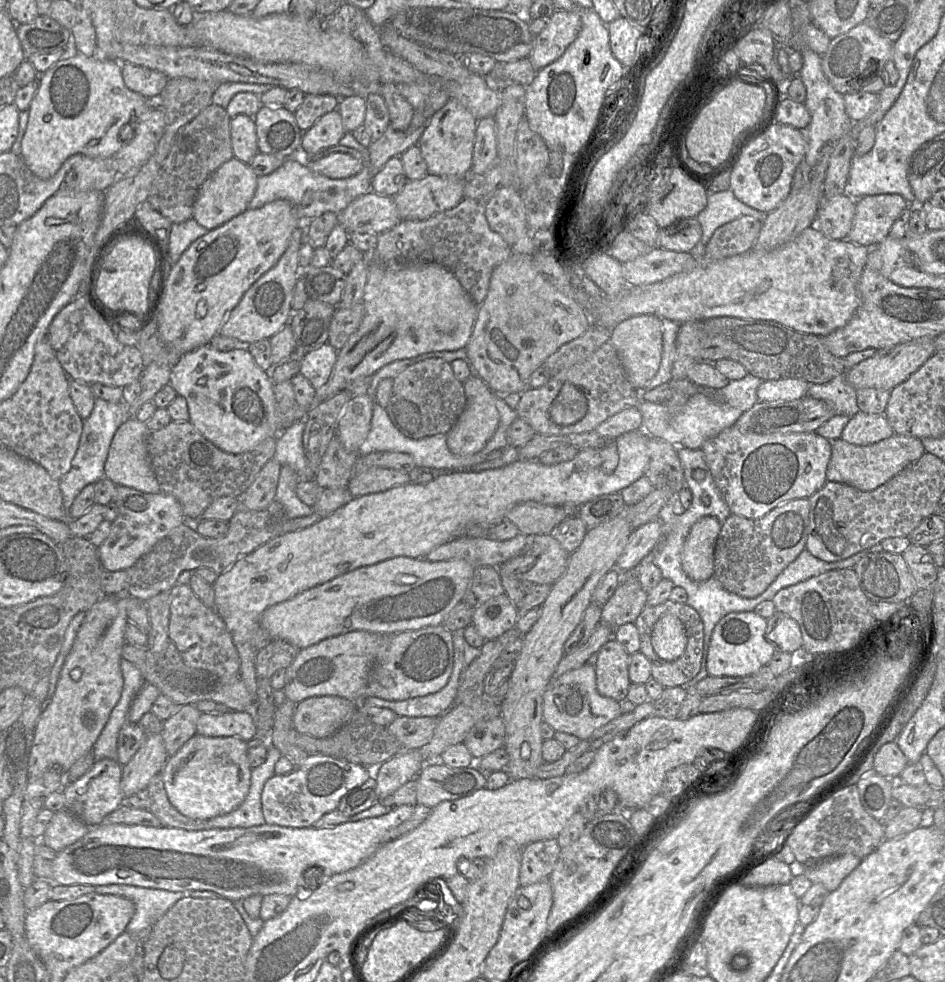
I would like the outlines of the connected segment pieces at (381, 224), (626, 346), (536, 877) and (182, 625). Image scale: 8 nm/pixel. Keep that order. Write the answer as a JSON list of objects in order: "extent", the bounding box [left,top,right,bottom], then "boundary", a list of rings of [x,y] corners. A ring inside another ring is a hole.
[{"extent":[338,190,399,234],"boundary":[[[370,190],[357,197],[338,214],[339,224],[348,234],[380,234],[397,225],[399,217],[394,198]]]},{"extent":[610,314,662,389],"boundary":[[[640,314],[621,321],[611,330],[610,342],[615,347],[625,375],[635,389],[643,389],[657,373],[662,354],[662,319],[653,314]]]},{"extent":[519,839,560,886],"boundary":[[[556,839],[530,843],[522,849],[519,884],[527,886],[548,879],[560,853]]]},{"extent":[168,584,240,677],"boundary":[[[175,584],[170,590],[168,635],[170,641],[173,642],[178,649],[182,661],[187,666],[206,670],[219,677],[239,677],[240,658],[230,632],[220,616],[217,615],[213,609],[204,605],[195,595],[189,584]]]}]

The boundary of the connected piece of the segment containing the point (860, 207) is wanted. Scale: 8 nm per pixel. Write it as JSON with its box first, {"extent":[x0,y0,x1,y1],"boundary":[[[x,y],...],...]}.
{"extent":[847,194,909,248],"boundary":[[[899,194],[864,196],[856,201],[855,214],[847,239],[873,248],[884,240],[909,203]]]}

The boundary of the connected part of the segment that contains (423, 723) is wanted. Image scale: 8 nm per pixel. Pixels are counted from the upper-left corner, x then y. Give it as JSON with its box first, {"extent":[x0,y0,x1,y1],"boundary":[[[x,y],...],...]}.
{"extent":[387,716,439,750],"boundary":[[[398,716],[387,729],[400,742],[402,749],[411,750],[427,744],[438,723],[439,717]]]}

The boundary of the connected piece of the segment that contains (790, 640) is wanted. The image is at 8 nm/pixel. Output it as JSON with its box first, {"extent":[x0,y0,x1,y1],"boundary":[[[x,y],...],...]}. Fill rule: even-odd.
{"extent":[766,611,803,653],"boundary":[[[777,611],[767,619],[766,639],[775,652],[793,653],[803,644],[799,624],[787,614]]]}

